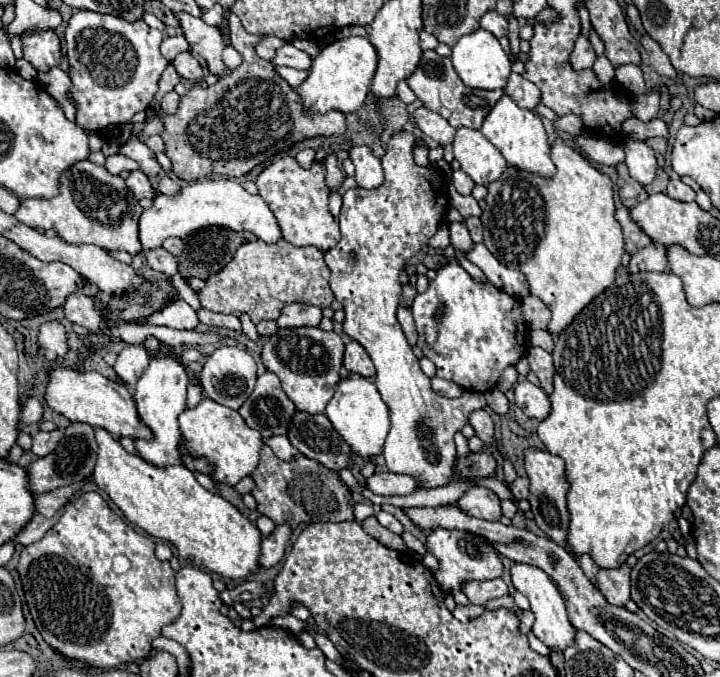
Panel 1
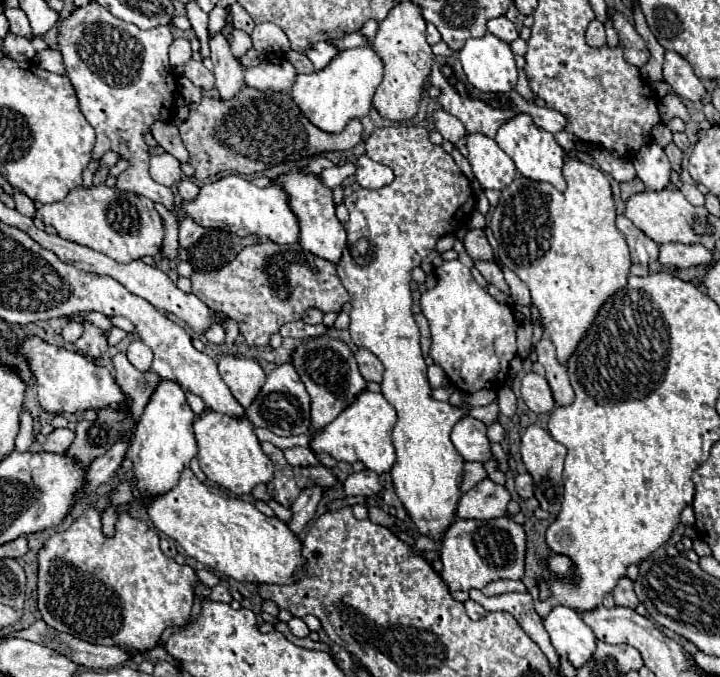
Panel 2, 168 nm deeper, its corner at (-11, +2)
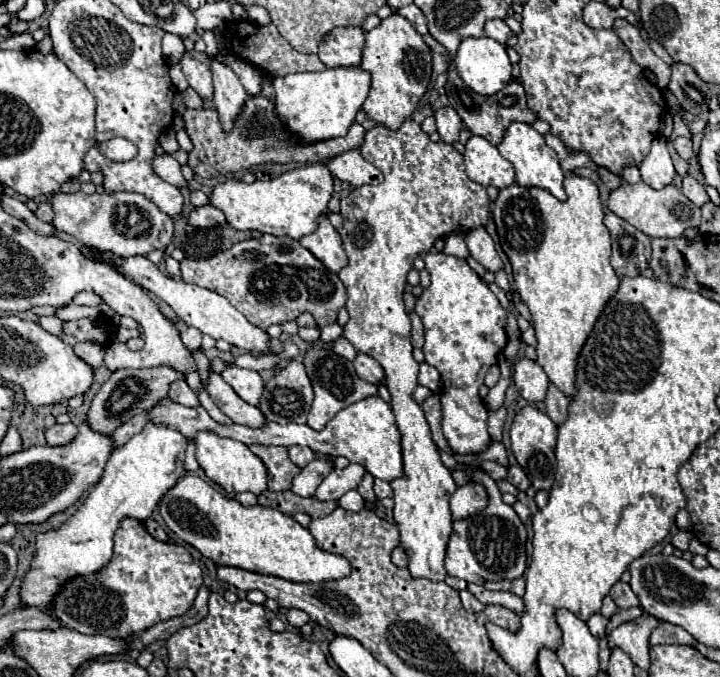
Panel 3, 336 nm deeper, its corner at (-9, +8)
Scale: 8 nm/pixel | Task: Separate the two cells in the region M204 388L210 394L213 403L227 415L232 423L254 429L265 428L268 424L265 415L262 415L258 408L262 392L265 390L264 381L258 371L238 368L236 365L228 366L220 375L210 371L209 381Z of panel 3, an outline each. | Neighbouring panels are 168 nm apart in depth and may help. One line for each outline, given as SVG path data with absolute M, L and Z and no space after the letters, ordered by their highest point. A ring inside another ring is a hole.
M230 365L220 376L233 388L237 396L245 400L247 404L258 406L265 390L264 381L258 371L246 368L238 368L236 365Z
M210 371L209 381L204 388L210 394L213 403L223 414L227 415L232 423L254 429L265 428L268 424L260 408L247 404L245 400L239 398L233 388L219 374Z

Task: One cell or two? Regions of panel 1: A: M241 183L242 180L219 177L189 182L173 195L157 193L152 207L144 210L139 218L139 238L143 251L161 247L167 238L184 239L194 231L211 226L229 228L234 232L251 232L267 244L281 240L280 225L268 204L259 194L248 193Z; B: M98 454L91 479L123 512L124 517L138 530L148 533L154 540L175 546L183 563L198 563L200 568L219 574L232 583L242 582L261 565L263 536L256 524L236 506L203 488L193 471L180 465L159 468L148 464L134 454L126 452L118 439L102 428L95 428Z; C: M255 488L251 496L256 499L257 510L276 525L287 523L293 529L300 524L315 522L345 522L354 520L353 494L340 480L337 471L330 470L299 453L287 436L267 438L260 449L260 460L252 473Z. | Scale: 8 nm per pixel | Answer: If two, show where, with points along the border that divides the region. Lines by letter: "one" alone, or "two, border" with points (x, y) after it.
A: one
B: one
C: two, border (265, 442), (277, 457), (286, 461), (290, 461), (298, 452)

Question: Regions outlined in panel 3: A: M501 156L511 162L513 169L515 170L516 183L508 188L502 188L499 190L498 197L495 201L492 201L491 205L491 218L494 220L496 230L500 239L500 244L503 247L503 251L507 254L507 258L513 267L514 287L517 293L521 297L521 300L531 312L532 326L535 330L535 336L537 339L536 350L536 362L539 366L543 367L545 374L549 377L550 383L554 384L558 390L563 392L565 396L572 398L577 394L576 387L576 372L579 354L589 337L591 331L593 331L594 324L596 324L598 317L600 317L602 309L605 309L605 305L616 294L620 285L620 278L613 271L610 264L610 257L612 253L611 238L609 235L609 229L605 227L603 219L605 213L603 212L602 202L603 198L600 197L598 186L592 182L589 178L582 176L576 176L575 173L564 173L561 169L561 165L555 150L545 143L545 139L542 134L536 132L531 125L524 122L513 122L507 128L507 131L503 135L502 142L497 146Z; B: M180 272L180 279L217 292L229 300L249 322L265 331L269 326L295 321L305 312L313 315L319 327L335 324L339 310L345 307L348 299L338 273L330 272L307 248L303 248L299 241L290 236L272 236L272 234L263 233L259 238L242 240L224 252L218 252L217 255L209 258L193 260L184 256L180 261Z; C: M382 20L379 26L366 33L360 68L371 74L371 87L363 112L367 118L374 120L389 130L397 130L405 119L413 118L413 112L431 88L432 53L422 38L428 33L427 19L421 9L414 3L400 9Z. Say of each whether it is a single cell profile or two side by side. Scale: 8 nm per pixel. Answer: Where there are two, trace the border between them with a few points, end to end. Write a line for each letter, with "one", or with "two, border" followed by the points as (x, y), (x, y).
A: two, border (567, 174), (563, 179), (564, 201), (541, 187), (525, 187), (516, 183)
B: one
C: two, border (393, 13), (402, 15), (421, 37)

